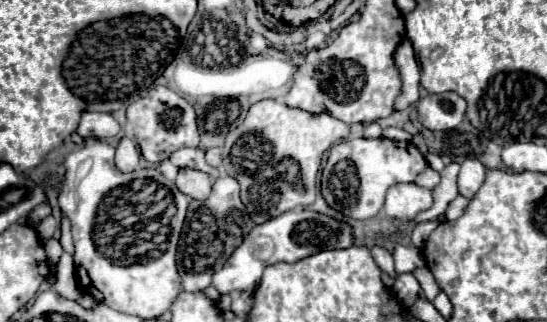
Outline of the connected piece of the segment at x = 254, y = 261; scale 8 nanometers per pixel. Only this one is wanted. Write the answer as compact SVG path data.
M289 210L277 218L271 218L263 224L257 224L248 232L243 244L233 251L233 256L226 260L221 272L213 274L213 286L219 294L229 294L235 290L255 290L263 270L275 262L297 262L319 250L333 250L333 248L347 248L353 242L351 228L345 222L337 222L329 216L311 210Z

